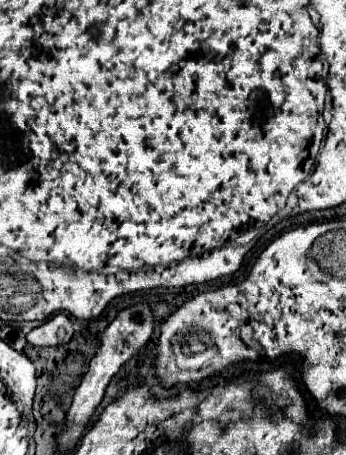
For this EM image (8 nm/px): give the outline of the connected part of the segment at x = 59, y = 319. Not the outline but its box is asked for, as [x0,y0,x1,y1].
[27,313,73,347]

